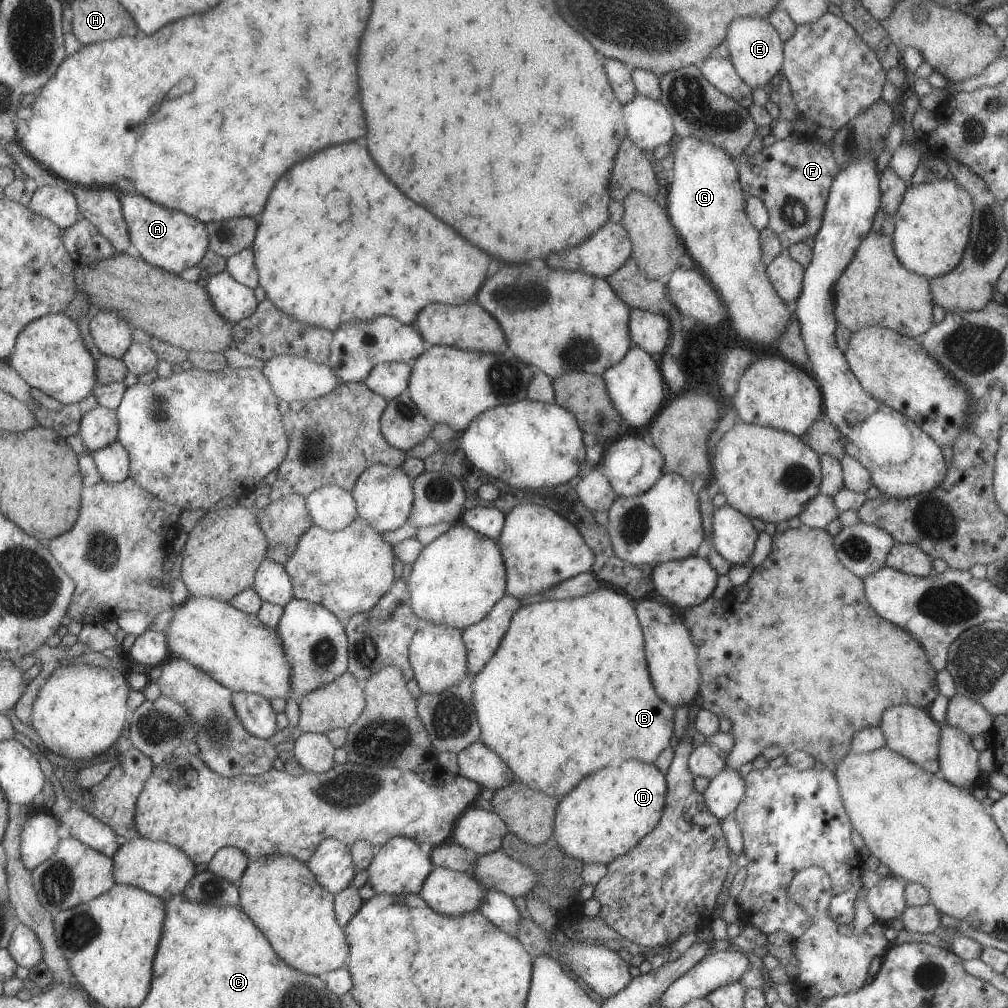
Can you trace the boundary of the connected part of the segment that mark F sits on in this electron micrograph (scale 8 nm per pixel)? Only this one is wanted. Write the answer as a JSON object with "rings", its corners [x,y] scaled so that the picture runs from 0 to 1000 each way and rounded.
{"rings":[[[791,131],[771,139],[765,145],[758,146],[755,151],[746,155],[740,155],[737,152],[728,158],[738,190],[750,194],[760,203],[763,210],[763,225],[775,238],[778,250],[786,242],[800,239],[813,228],[823,186],[833,170],[826,149],[820,147],[817,142],[808,141],[804,135],[805,133]]]}

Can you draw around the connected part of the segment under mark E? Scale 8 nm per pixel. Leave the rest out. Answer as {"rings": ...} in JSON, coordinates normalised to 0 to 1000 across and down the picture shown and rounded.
{"rings":[[[732,17],[725,22],[721,30],[721,39],[718,42],[724,52],[724,60],[730,71],[746,89],[766,83],[768,75],[775,73],[778,60],[779,42],[762,19],[752,17]]]}

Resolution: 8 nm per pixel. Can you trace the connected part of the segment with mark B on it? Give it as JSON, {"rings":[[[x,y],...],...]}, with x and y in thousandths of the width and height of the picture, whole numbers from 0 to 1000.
{"rings":[[[597,580],[591,587],[568,594],[547,594],[526,600],[518,600],[508,612],[504,627],[482,661],[469,674],[469,699],[475,719],[477,735],[488,743],[508,764],[512,774],[527,783],[558,792],[567,786],[583,768],[604,760],[614,761],[622,754],[649,759],[660,742],[665,741],[670,719],[670,702],[650,686],[640,648],[638,625],[630,596],[619,586]]]}

